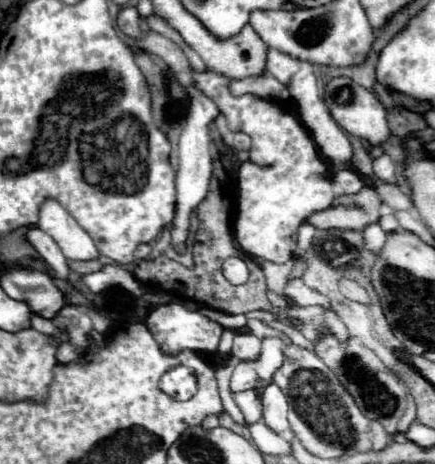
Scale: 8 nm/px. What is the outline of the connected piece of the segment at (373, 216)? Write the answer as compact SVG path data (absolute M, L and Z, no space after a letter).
M363 187L355 195L335 197L333 205L313 213L307 221L317 229L355 229L361 231L367 225L379 221L381 197L373 187Z

